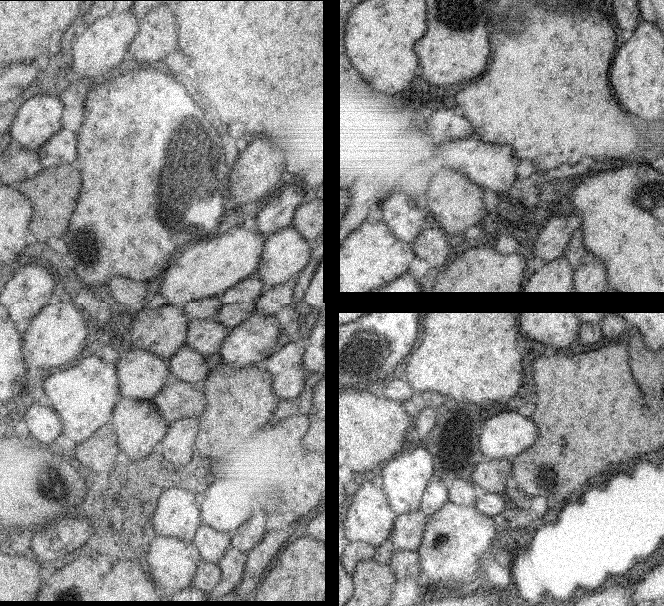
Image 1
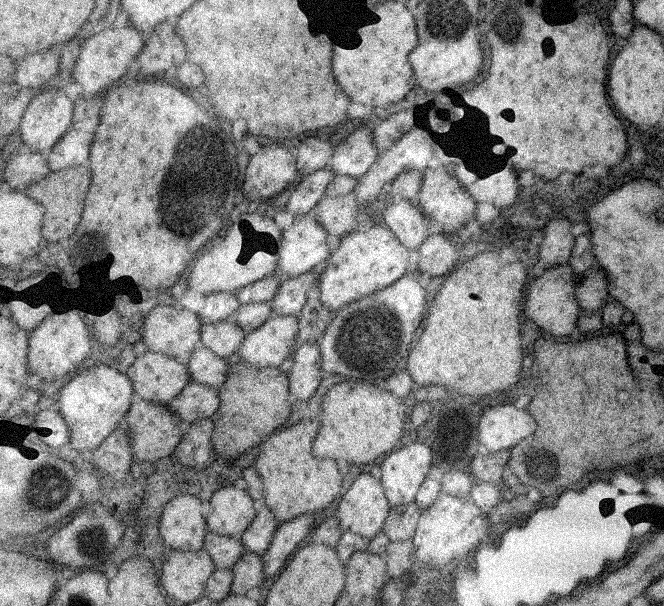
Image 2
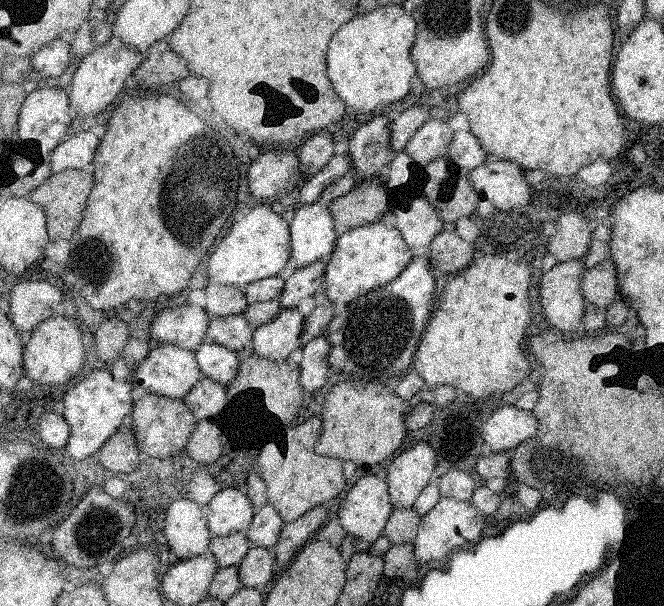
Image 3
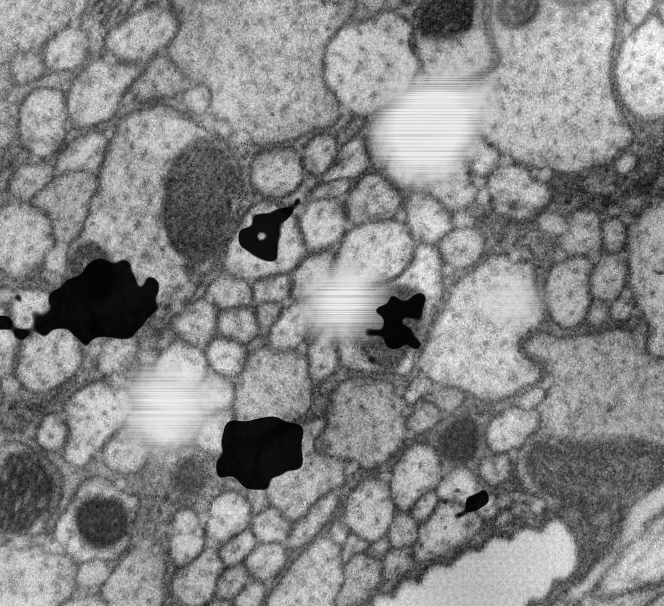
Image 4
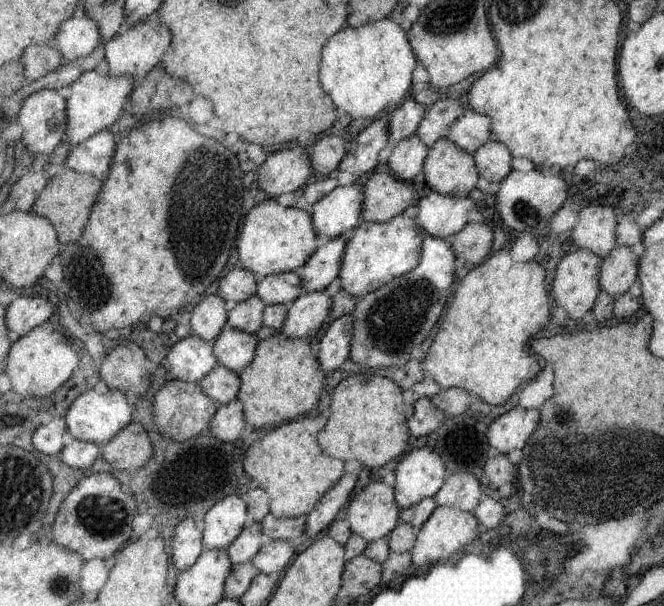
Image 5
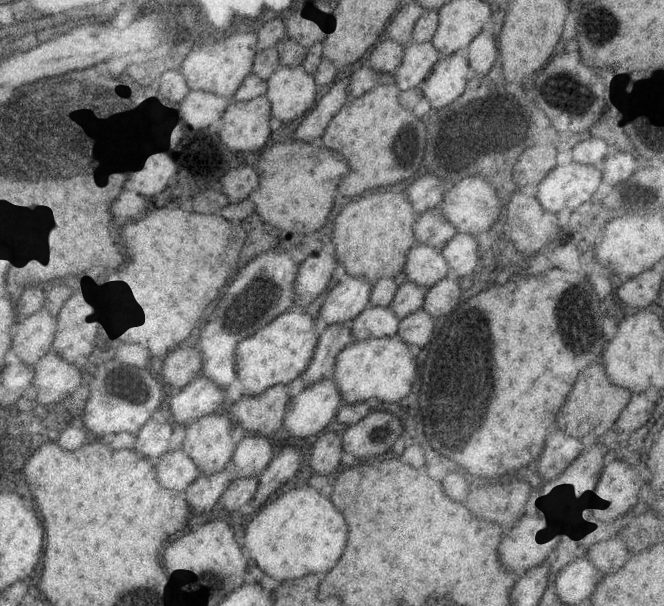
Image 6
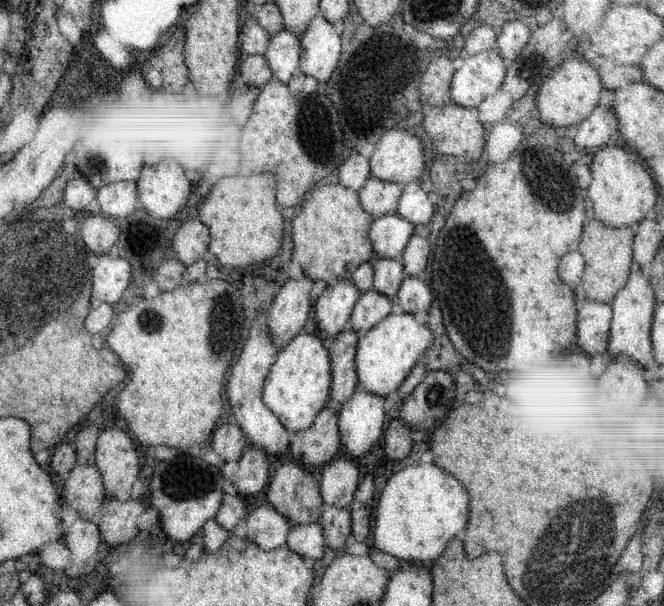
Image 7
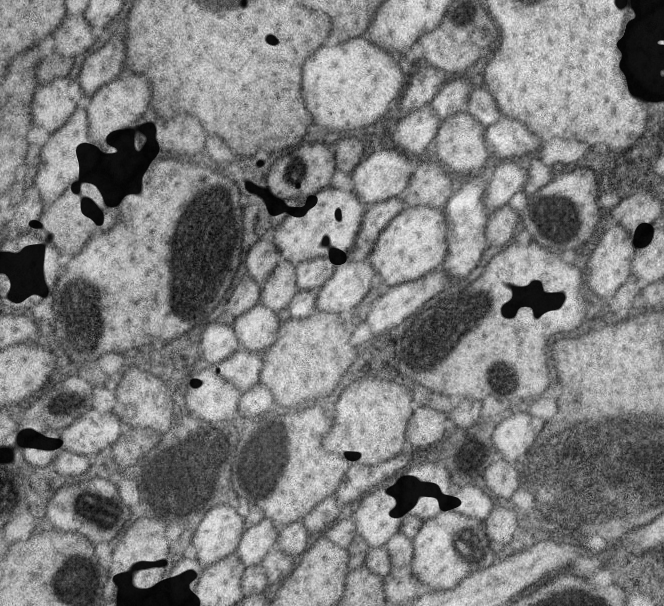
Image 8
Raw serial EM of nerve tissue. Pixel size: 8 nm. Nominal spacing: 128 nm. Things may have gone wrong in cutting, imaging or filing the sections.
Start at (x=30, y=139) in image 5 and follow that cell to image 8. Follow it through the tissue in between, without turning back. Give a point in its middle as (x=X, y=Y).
(x=56, y=102)

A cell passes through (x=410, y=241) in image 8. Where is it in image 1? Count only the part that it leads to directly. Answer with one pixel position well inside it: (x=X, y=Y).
(x=373, y=256)

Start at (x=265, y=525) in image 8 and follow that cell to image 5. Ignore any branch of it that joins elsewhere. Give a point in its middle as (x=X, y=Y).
(x=242, y=551)

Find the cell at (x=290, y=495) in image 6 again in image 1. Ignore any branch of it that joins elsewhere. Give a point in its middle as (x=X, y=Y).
(x=382, y=35)

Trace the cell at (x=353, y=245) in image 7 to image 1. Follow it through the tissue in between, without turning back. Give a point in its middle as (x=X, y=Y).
(x=241, y=401)

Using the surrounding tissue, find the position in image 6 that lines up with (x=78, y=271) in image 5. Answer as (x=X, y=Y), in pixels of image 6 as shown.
(x=586, y=338)

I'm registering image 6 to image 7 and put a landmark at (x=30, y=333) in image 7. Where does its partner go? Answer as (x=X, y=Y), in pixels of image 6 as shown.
(x=55, y=179)

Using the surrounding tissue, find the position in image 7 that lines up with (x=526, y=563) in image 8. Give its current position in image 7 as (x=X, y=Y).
(x=36, y=171)

